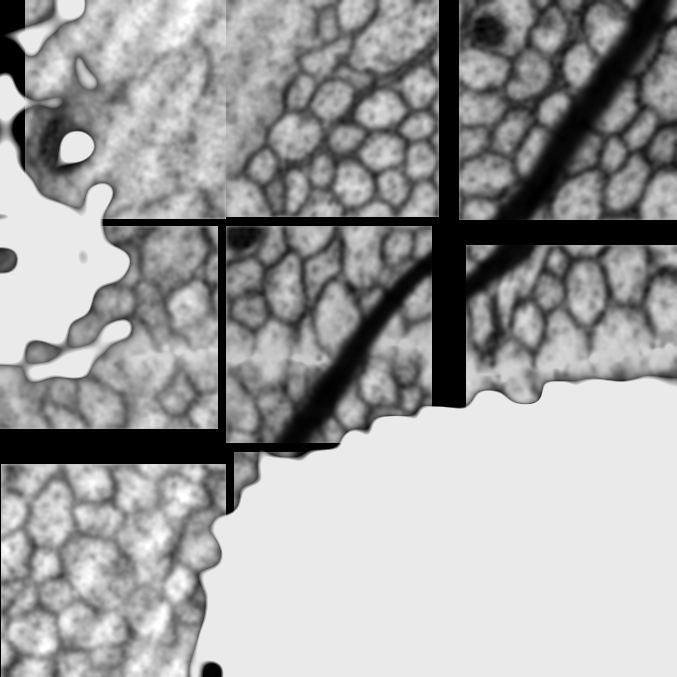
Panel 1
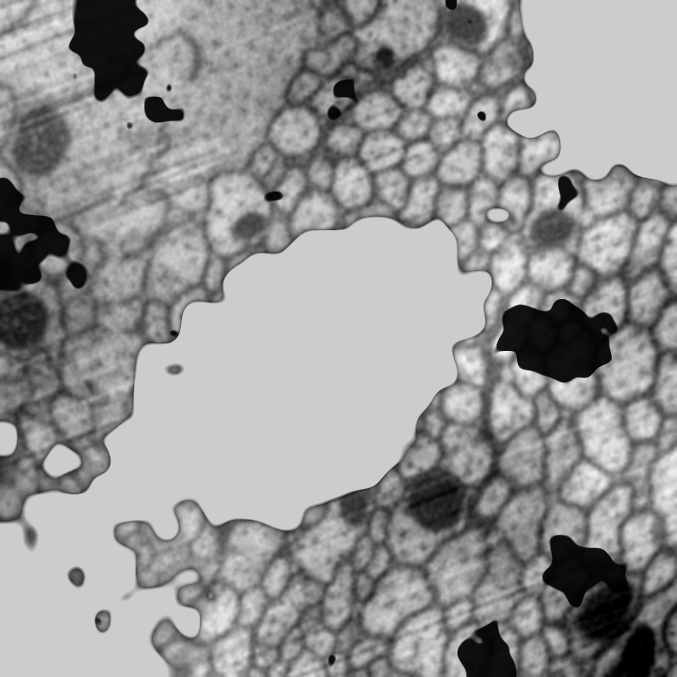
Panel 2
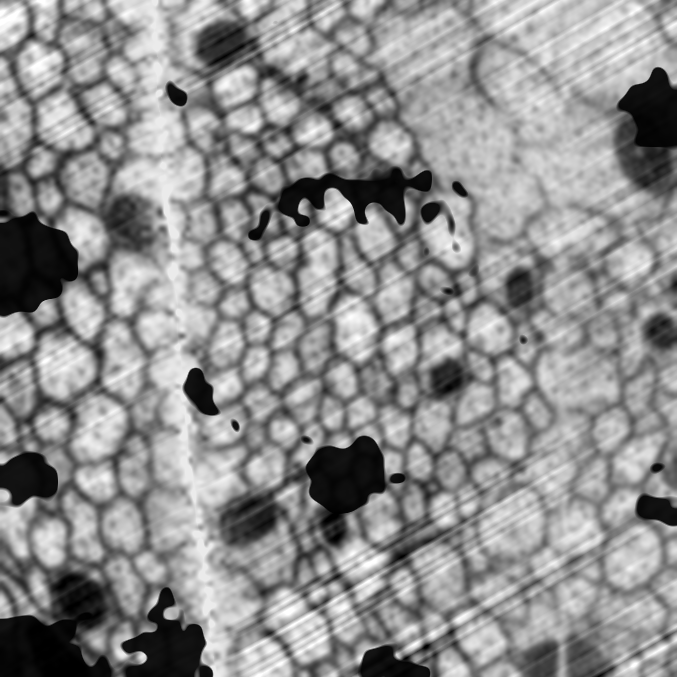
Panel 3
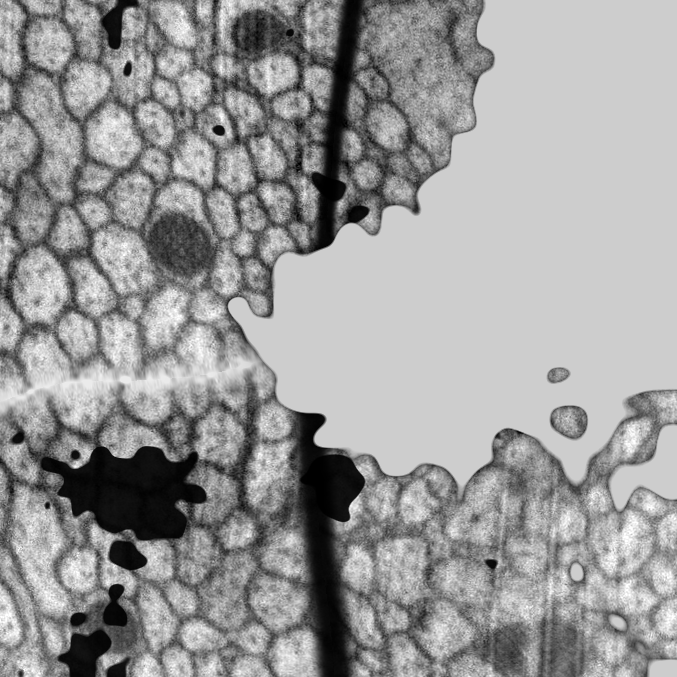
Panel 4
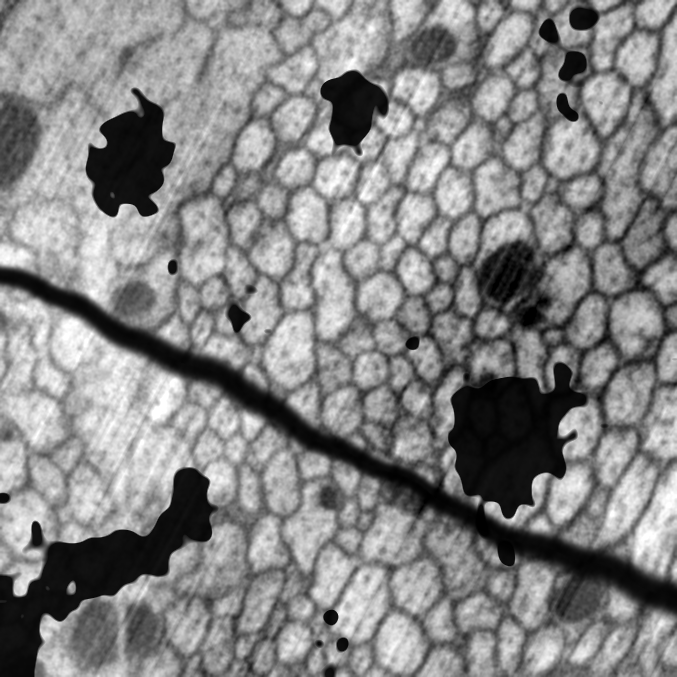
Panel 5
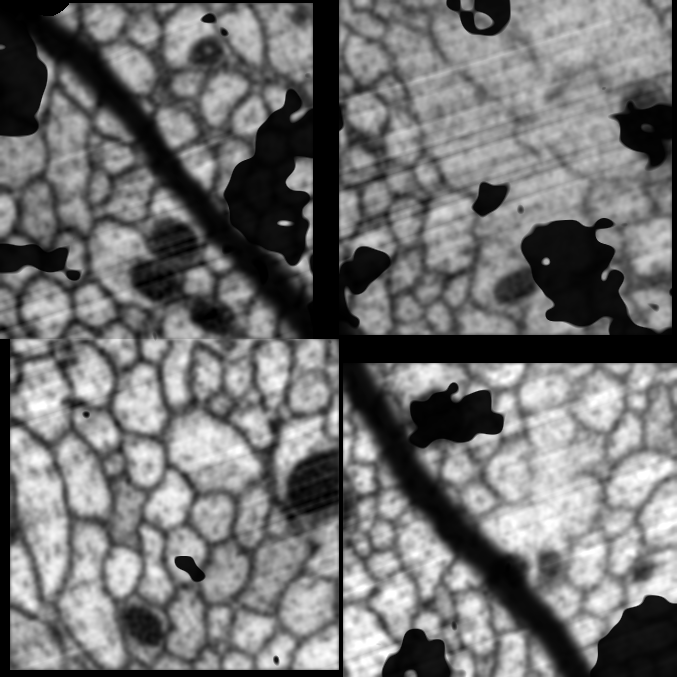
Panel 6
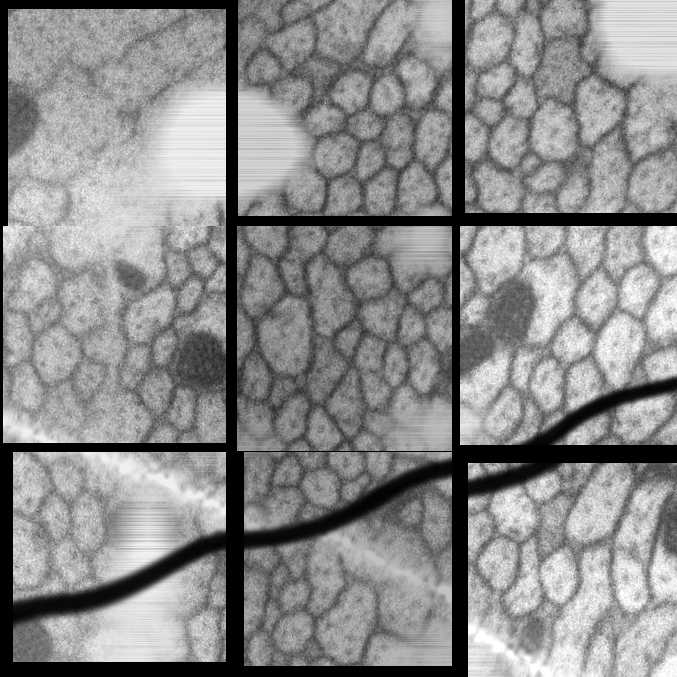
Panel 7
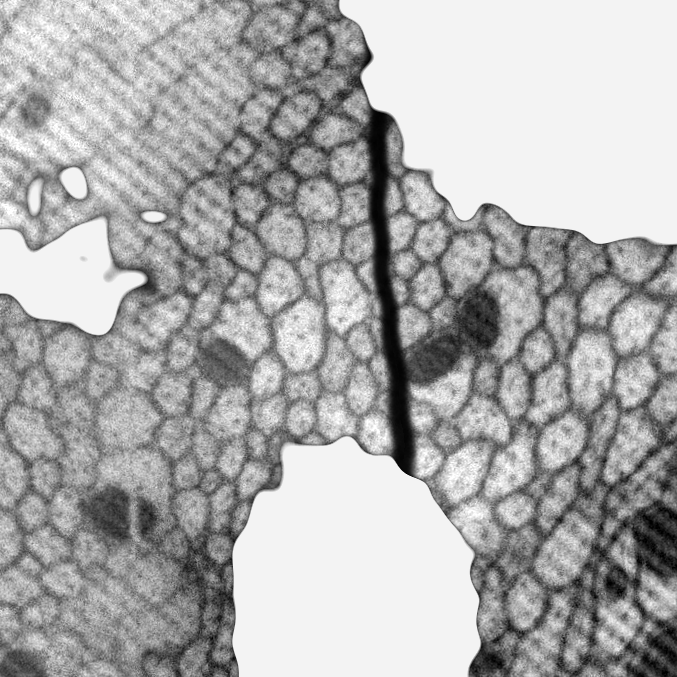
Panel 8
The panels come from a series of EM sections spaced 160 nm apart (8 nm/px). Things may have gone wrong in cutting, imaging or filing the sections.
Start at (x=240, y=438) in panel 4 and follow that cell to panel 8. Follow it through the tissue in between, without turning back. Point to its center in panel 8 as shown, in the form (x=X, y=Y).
(x=423, y=460)

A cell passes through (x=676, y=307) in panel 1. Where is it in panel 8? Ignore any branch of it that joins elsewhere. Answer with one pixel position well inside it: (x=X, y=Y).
(x=563, y=442)

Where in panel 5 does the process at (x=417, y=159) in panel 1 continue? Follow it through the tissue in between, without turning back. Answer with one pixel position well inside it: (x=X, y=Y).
(x=375, y=180)

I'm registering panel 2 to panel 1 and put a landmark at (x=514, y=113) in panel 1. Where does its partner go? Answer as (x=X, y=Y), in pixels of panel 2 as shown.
(x=492, y=99)

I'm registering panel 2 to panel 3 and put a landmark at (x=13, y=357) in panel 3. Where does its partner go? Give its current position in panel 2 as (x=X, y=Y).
(x=662, y=371)

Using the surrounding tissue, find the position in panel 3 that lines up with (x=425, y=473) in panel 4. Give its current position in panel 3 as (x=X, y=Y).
(x=459, y=486)

